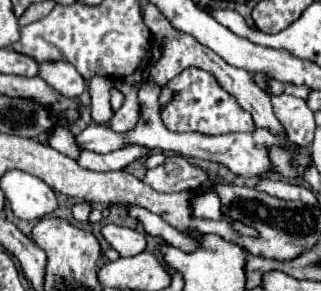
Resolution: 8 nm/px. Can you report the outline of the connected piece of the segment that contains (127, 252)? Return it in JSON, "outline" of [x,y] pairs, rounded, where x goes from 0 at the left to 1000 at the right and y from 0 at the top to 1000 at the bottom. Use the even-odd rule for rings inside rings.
{"outline":[[[321,770],[315,811],[377,873],[377,880],[414,880],[452,859],[452,811],[427,790],[383,784],[364,770]]]}

